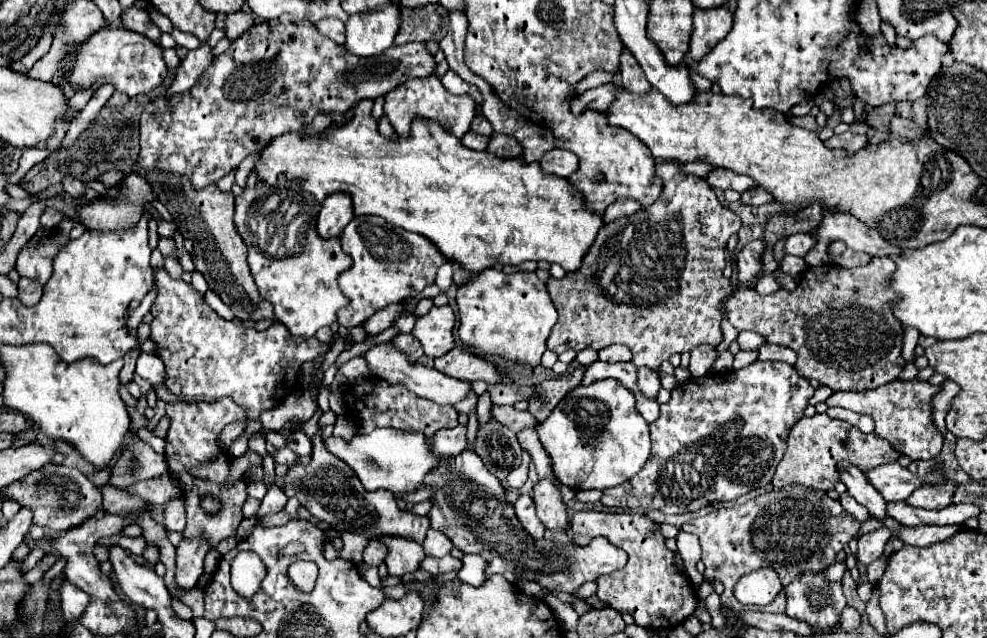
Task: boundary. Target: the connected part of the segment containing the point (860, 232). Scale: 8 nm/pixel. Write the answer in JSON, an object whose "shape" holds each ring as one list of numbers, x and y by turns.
{"shape":[[823,214,821,224,811,230,811,236,815,238,815,250,805,254,805,262,809,266,819,266,827,262,827,248,835,240,843,240,847,248,857,252,867,252,871,256,891,256,901,252,901,248,891,246,885,242,877,230,869,230,867,226,861,226,855,218,849,218,849,214]]}

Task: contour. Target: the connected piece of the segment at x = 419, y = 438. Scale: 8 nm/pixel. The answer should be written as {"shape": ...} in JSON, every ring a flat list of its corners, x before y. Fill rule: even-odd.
{"shape":[[455,426,449,430,439,430,433,434,429,440,423,432,407,432,407,430,397,430,397,428,377,428,371,434,355,434,351,442,345,442,339,436,329,436,323,444,325,448,341,458,363,482,365,490,389,490,393,492,395,500,401,510,406,511,406,503,403,501,403,494,415,492,423,486,423,478,447,462,449,458,455,458,467,448,465,442,465,426],[383,466,389,466,389,472,381,472]]}

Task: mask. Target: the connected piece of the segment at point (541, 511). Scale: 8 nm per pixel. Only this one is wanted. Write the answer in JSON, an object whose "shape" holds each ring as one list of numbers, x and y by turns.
{"shape":[[539,480,533,486,533,500,537,506,537,516,549,530,567,530,567,508,561,500,559,488,553,480]]}

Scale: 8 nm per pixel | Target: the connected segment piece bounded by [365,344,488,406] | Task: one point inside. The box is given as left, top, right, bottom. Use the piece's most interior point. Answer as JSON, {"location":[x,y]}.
{"location":[389,364]}

